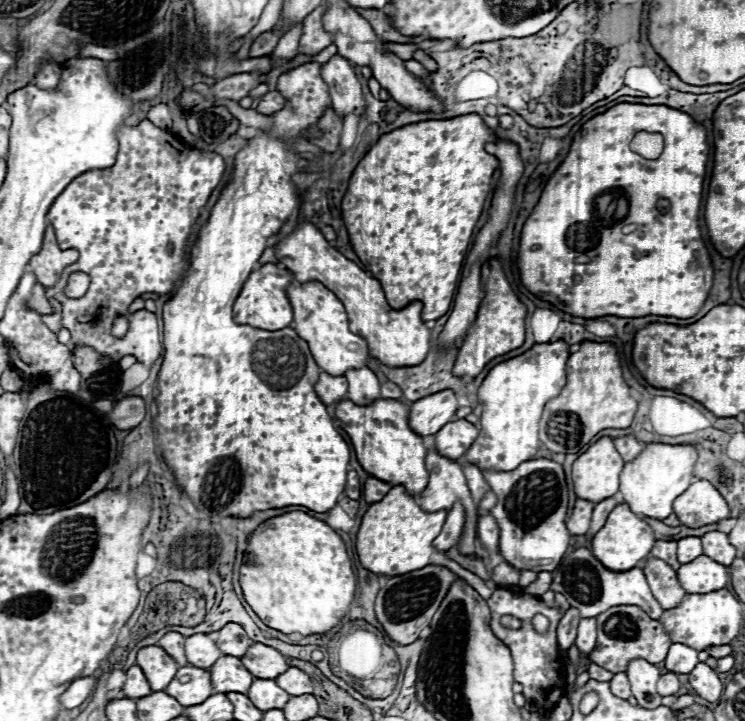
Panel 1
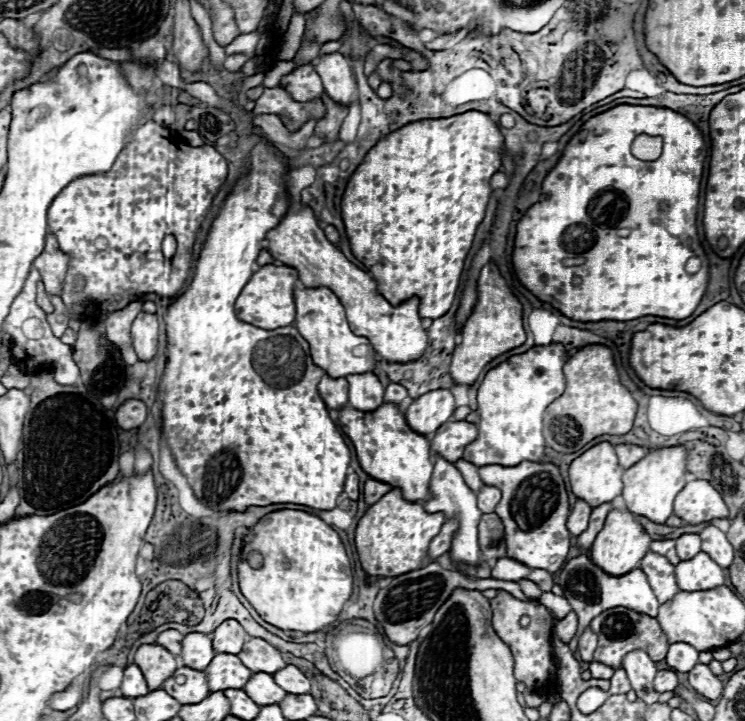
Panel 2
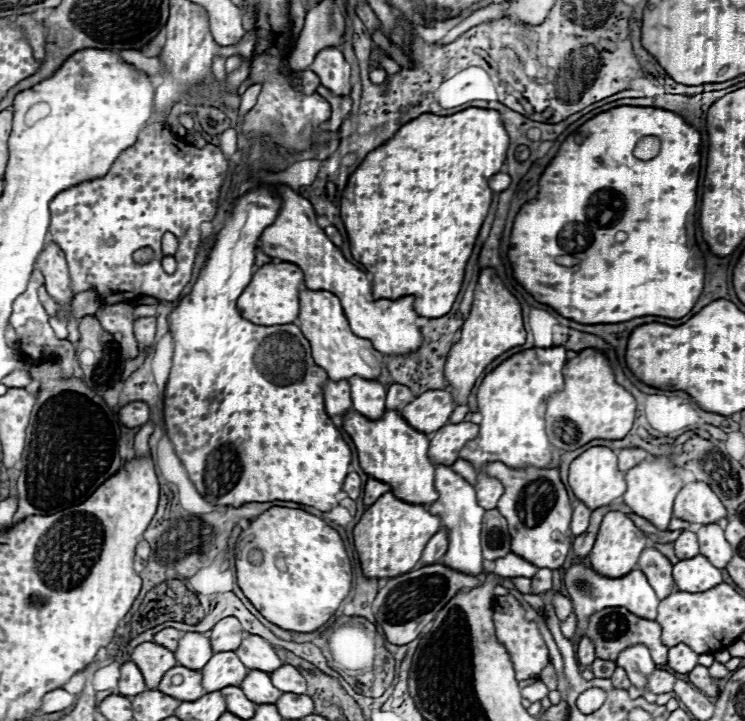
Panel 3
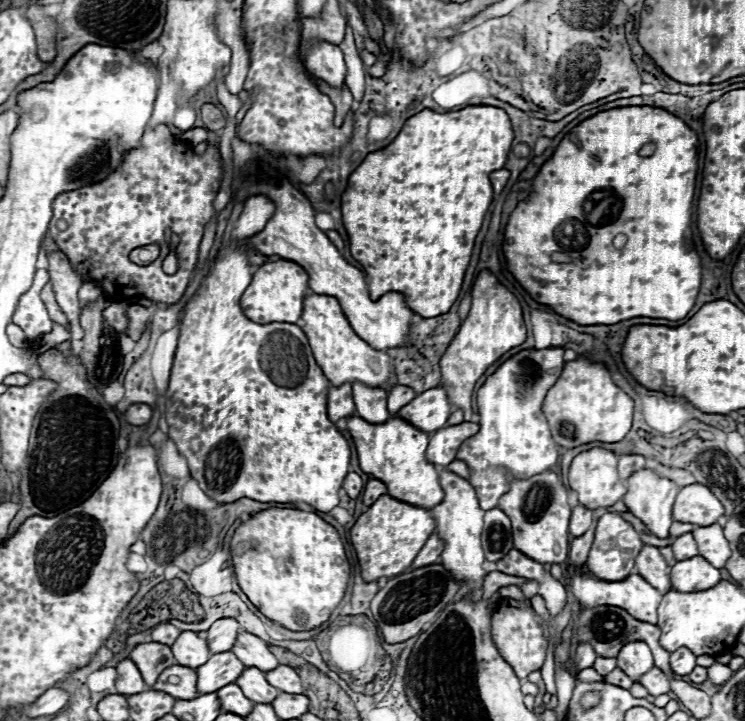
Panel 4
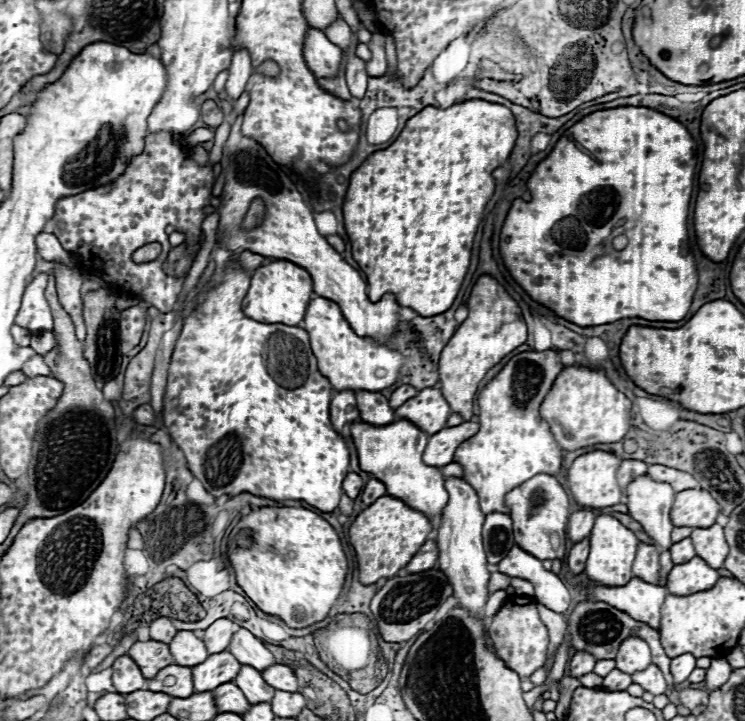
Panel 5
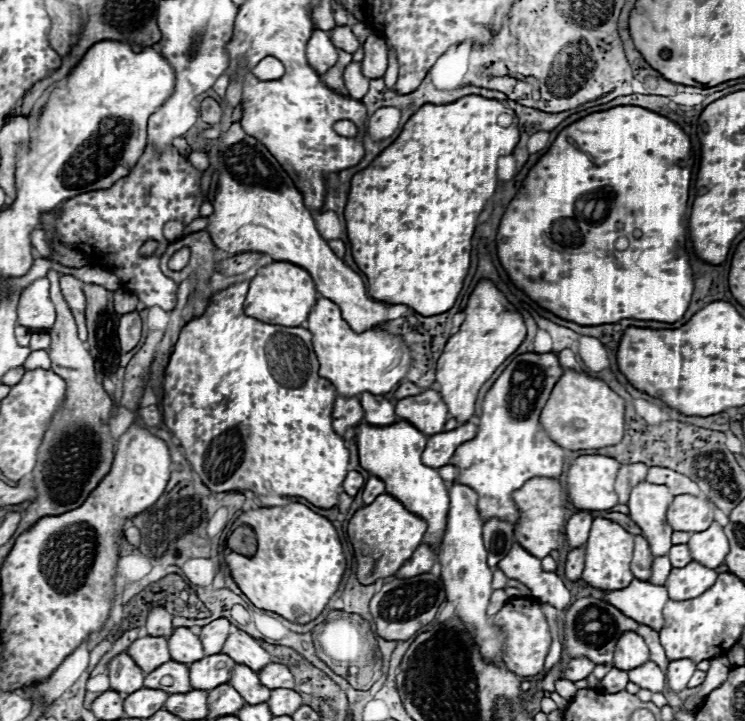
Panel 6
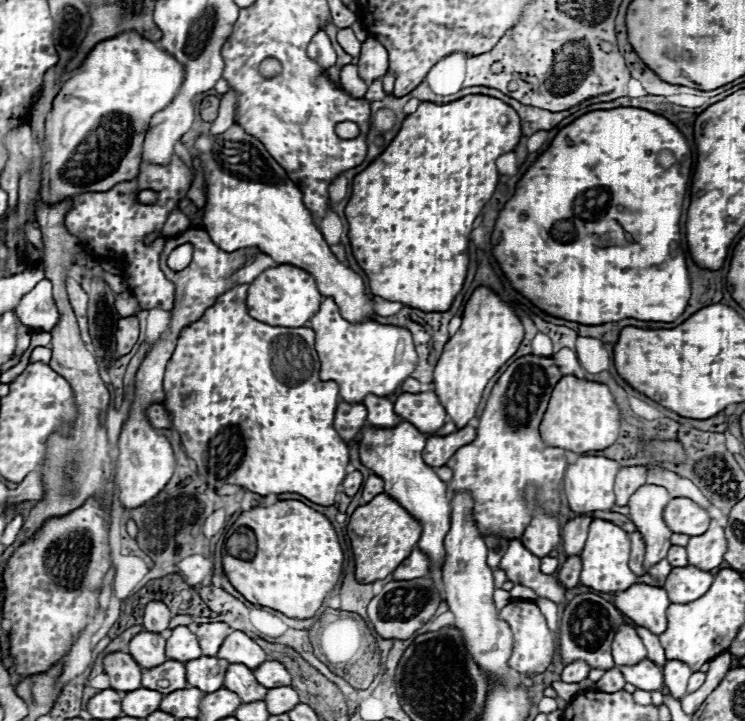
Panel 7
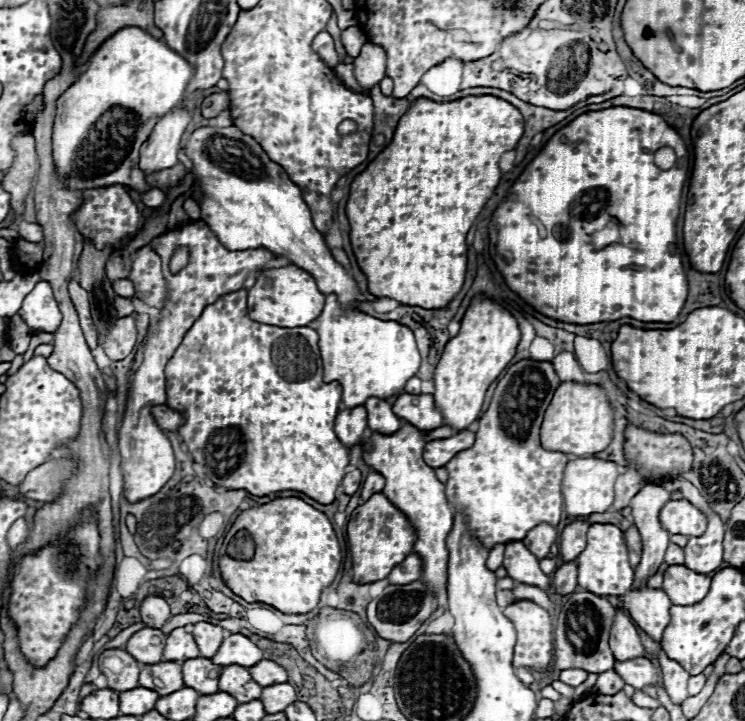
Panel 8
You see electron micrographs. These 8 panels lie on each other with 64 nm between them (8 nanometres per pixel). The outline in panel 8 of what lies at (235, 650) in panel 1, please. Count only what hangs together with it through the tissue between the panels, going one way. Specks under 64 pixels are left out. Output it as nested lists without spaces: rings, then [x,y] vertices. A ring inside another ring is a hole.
[[[198,622],[198,624],[194,624],[192,634],[196,638],[200,654],[204,658],[212,658],[218,652],[226,632],[224,632],[222,626],[216,626],[216,624],[210,624],[210,622]]]

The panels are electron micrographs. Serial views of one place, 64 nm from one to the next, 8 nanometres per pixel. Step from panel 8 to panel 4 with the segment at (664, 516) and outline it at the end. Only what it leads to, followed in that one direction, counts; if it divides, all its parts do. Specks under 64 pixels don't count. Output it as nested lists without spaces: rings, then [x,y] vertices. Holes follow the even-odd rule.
[[[704,484],[684,486],[674,502],[674,520],[708,526],[724,516],[724,506]]]

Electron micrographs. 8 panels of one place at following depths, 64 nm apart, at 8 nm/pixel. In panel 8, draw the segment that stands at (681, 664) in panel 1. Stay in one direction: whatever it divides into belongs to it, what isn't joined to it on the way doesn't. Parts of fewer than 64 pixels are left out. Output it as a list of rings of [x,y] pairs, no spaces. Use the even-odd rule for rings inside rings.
[[[664,652],[660,654],[660,668],[662,668],[662,676],[664,676],[664,688],[670,694],[670,698],[676,704],[682,704],[684,698],[688,696],[686,692],[686,682],[690,678],[690,674],[674,660],[670,660]]]

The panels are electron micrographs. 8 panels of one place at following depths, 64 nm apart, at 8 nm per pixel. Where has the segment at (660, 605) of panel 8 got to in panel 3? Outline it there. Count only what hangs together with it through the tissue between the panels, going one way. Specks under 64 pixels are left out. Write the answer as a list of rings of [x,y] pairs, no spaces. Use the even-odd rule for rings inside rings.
[[[576,562],[572,564],[566,572],[564,572],[564,578],[562,578],[564,586],[566,586],[566,592],[568,592],[568,598],[572,600],[574,604],[574,612],[578,616],[578,630],[574,634],[574,638],[571,639],[572,644],[578,644],[578,640],[584,636],[584,630],[586,630],[586,624],[588,624],[588,618],[594,614],[594,612],[600,612],[602,608],[612,608],[612,606],[624,606],[628,608],[632,614],[640,616],[640,618],[648,618],[648,620],[654,620],[656,618],[656,608],[658,608],[658,598],[654,594],[654,590],[650,588],[646,576],[640,572],[640,570],[632,570],[628,572],[626,576],[622,578],[606,578],[602,574],[598,574],[596,570],[592,570],[592,566],[584,564],[584,562]]]

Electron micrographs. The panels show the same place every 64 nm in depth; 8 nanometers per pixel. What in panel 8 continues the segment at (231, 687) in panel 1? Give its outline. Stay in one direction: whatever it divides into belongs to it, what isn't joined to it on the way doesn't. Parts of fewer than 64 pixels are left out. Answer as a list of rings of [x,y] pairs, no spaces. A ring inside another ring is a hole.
[[[192,658],[182,664],[184,686],[198,690],[200,694],[216,692],[222,666],[216,666],[210,658]]]

